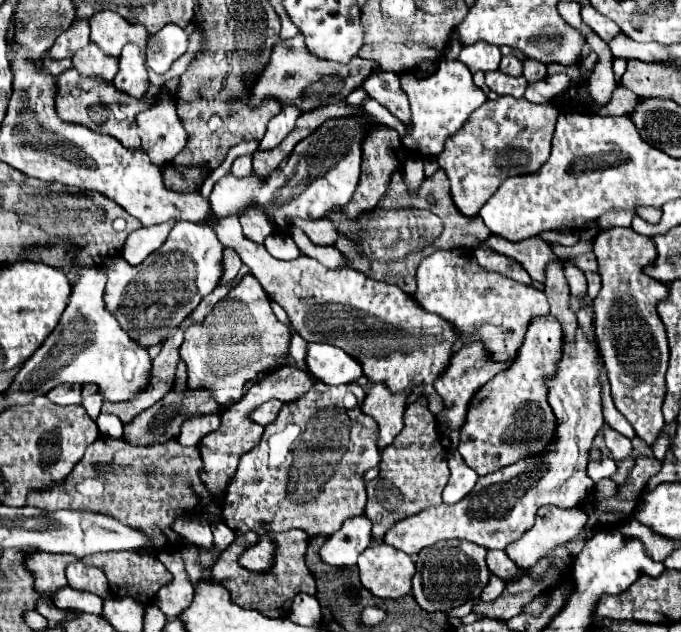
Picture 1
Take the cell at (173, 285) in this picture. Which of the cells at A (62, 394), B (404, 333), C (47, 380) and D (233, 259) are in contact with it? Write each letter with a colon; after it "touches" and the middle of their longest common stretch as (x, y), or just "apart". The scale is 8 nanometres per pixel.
A: apart
B: touches (216, 235)
C: touches (115, 316)
D: touches (222, 266)

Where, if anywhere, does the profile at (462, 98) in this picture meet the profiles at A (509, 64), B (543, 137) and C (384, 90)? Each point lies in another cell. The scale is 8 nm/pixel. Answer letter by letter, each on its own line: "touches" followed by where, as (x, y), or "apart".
A: apart
B: touches (460, 127)
C: touches (390, 110)

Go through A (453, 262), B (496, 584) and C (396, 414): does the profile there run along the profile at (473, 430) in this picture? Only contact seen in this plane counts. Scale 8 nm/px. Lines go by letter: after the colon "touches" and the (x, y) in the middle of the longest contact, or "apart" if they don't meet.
A: touches (526, 333)
B: apart
C: apart

